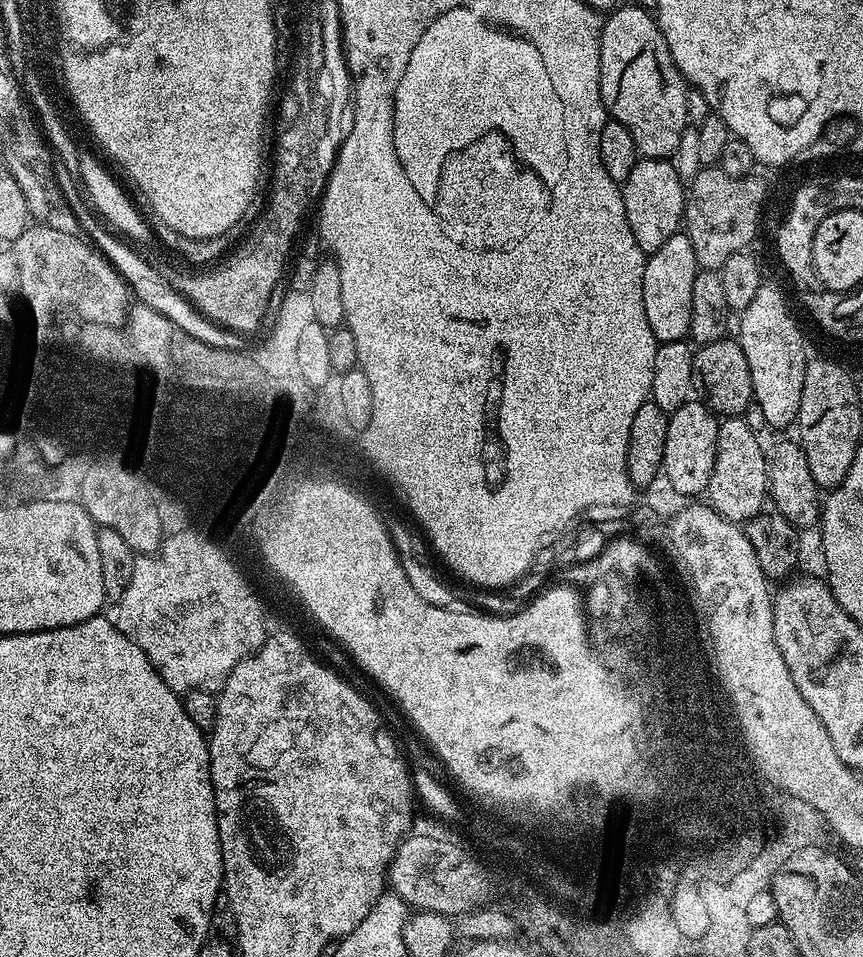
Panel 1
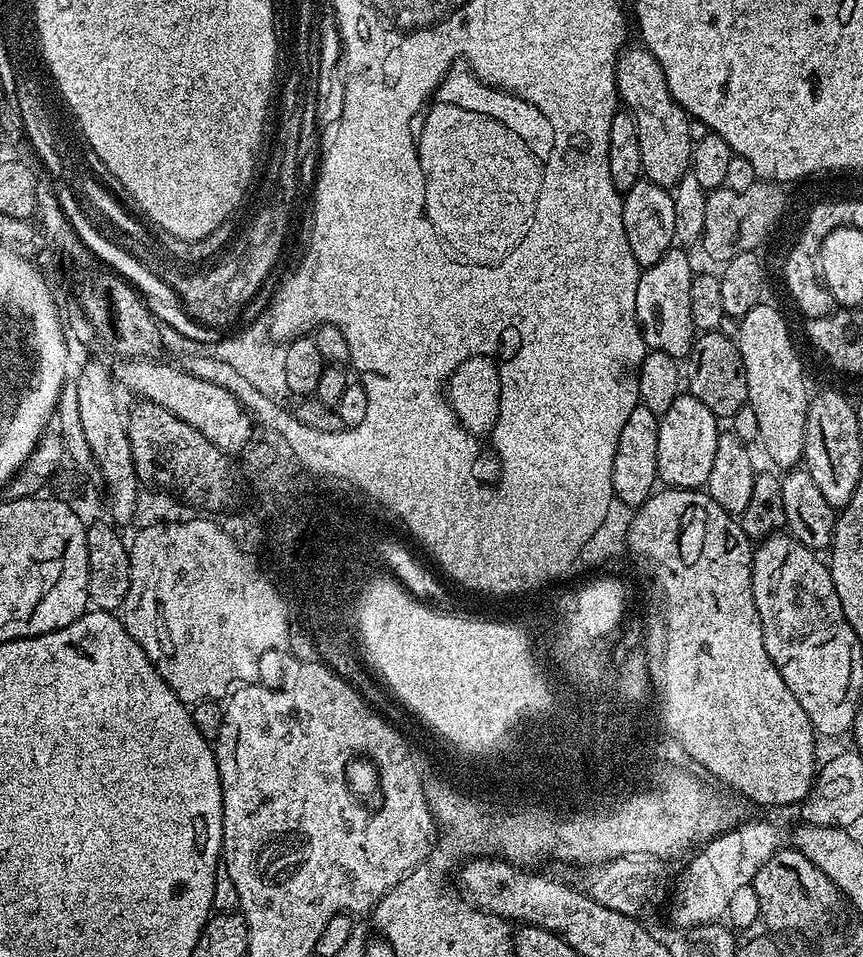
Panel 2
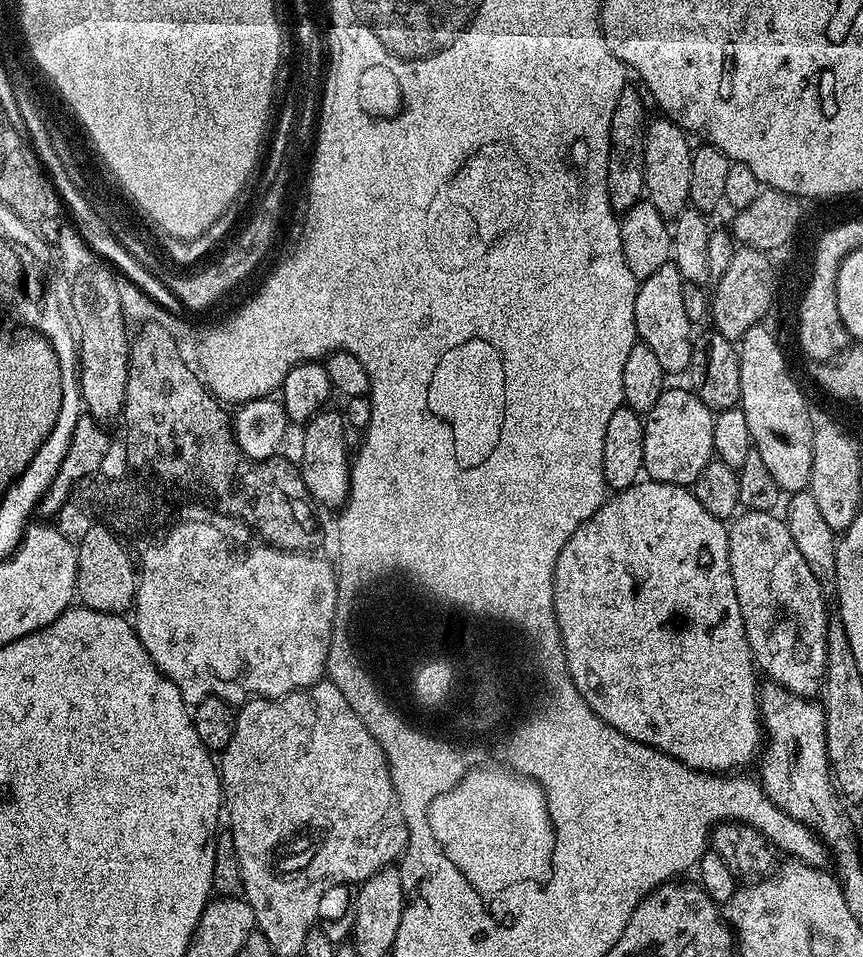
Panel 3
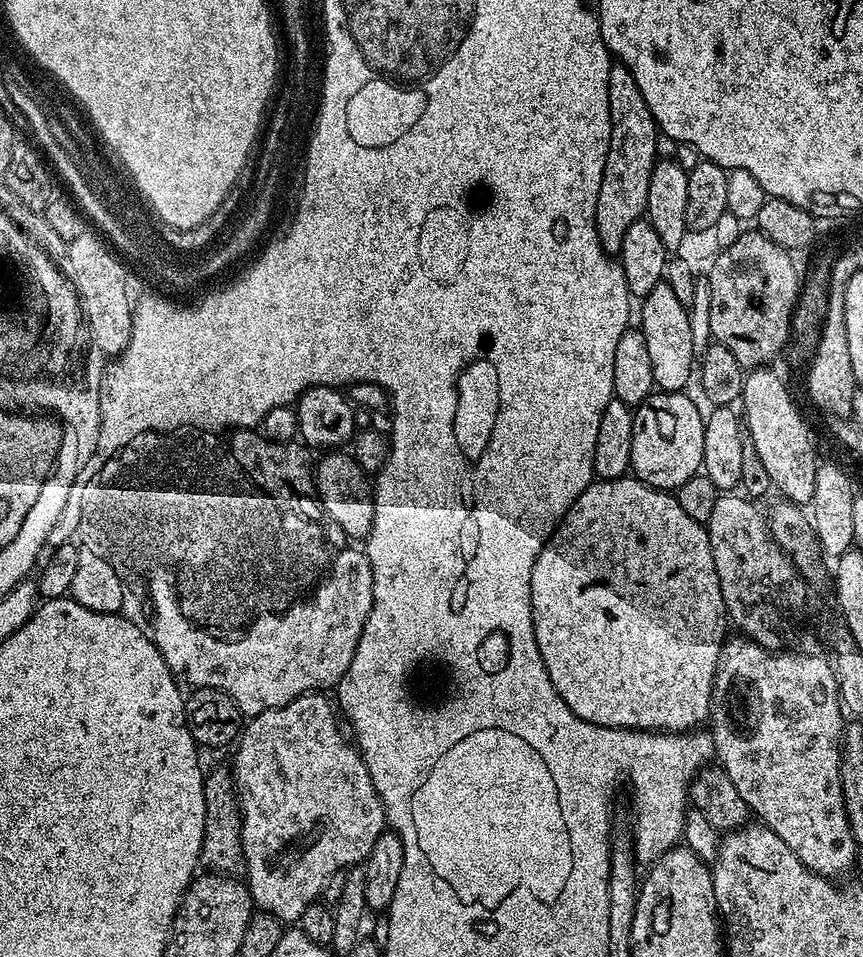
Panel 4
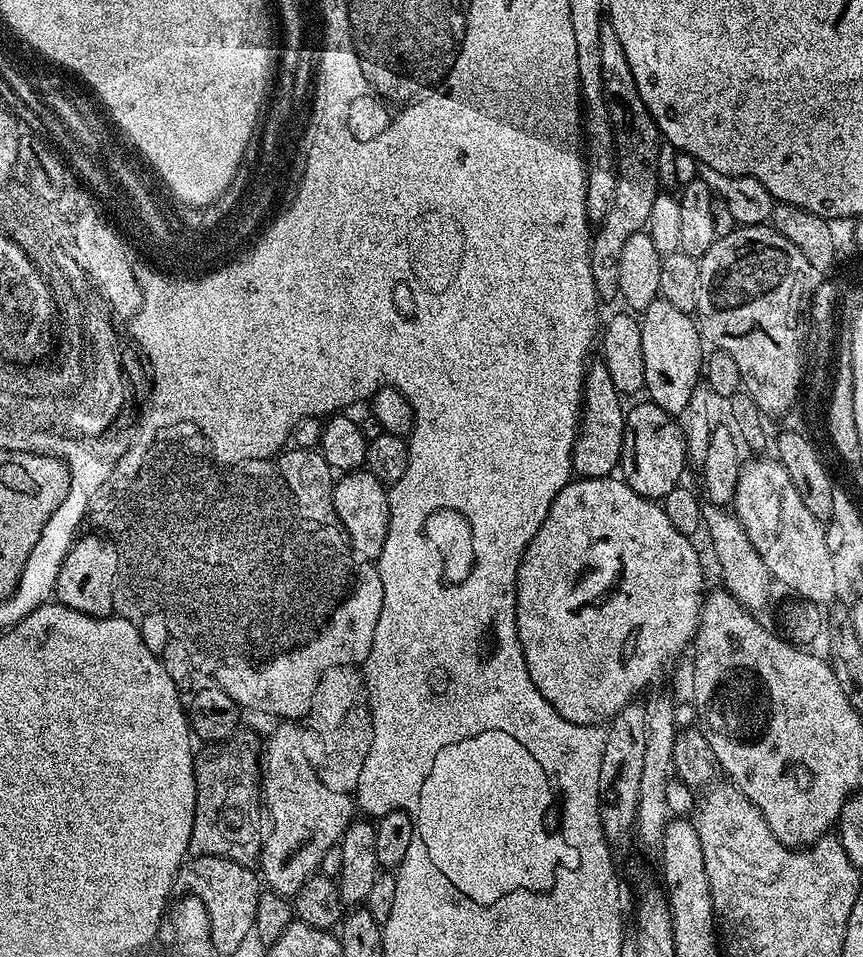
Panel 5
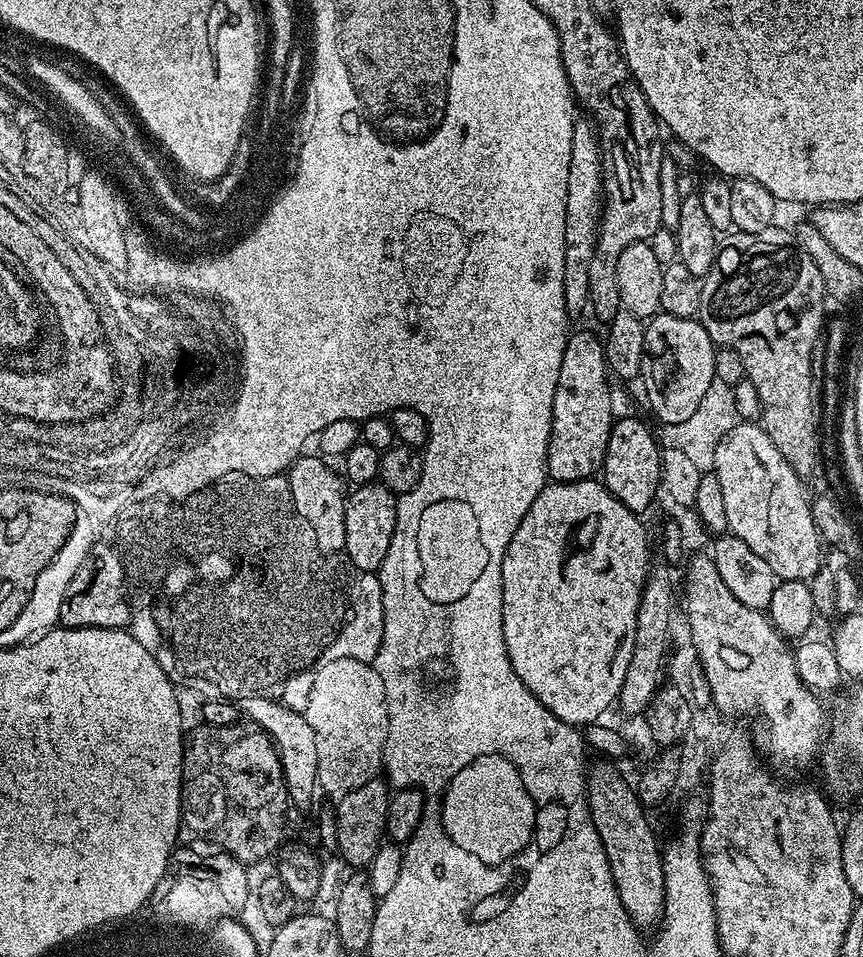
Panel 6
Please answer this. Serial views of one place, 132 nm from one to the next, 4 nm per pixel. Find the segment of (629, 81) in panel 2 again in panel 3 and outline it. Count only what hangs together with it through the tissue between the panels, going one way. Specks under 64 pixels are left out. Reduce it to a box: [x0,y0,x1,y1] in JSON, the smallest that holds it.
[644,119,694,218]

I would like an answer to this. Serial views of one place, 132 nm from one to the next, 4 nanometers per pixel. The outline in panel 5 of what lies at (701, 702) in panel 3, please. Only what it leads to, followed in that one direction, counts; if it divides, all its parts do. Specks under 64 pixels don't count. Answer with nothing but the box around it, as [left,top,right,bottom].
[516,475,702,726]

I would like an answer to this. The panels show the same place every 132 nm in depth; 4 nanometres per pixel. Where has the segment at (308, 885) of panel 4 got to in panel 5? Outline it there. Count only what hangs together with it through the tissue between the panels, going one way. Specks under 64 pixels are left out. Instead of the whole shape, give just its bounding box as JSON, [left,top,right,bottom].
[258,722,358,898]

